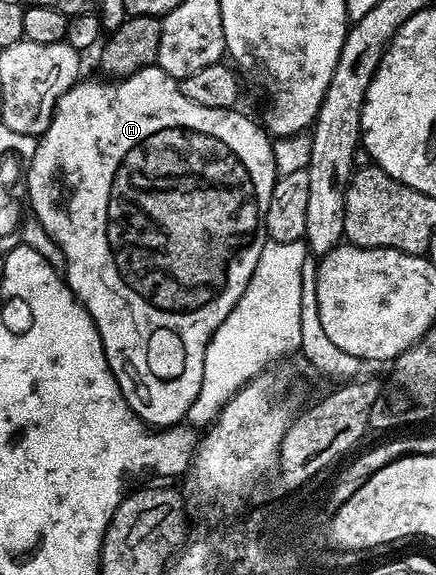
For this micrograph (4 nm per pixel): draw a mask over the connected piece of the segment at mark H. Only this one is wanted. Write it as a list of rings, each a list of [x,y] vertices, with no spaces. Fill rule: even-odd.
[[[154,64],[152,66],[144,66],[139,72],[128,74],[125,78],[116,80],[101,80],[105,82],[85,82],[86,80],[78,80],[72,88],[61,97],[51,124],[45,129],[45,133],[40,135],[35,154],[33,158],[28,159],[27,169],[23,174],[24,189],[29,189],[29,200],[27,196],[27,206],[29,204],[32,217],[39,220],[39,224],[43,224],[43,228],[47,228],[47,236],[51,236],[51,240],[55,240],[55,244],[59,244],[59,248],[63,248],[63,256],[65,257],[65,268],[63,277],[73,289],[73,297],[78,303],[89,313],[89,321],[95,324],[97,333],[101,337],[101,343],[105,349],[107,356],[107,364],[109,370],[115,376],[117,386],[123,392],[125,397],[124,402],[129,406],[130,410],[137,413],[138,418],[150,428],[168,428],[184,423],[190,417],[193,405],[195,404],[195,396],[199,396],[199,384],[203,384],[203,356],[207,352],[207,344],[211,340],[211,336],[215,332],[215,328],[219,328],[219,324],[223,324],[223,320],[227,320],[227,312],[231,312],[231,308],[235,308],[235,304],[239,304],[239,296],[243,296],[243,288],[247,288],[247,280],[251,280],[251,272],[255,272],[255,264],[259,262],[259,252],[263,252],[264,242],[267,235],[265,233],[265,221],[267,220],[267,202],[271,200],[271,192],[273,185],[278,180],[278,172],[275,168],[275,160],[273,159],[273,142],[270,135],[267,133],[264,125],[260,121],[252,122],[245,114],[240,114],[240,109],[224,110],[223,108],[203,108],[203,104],[195,104],[195,100],[187,100],[187,96],[183,96],[178,81],[169,76],[167,72],[163,72],[161,67]]]

